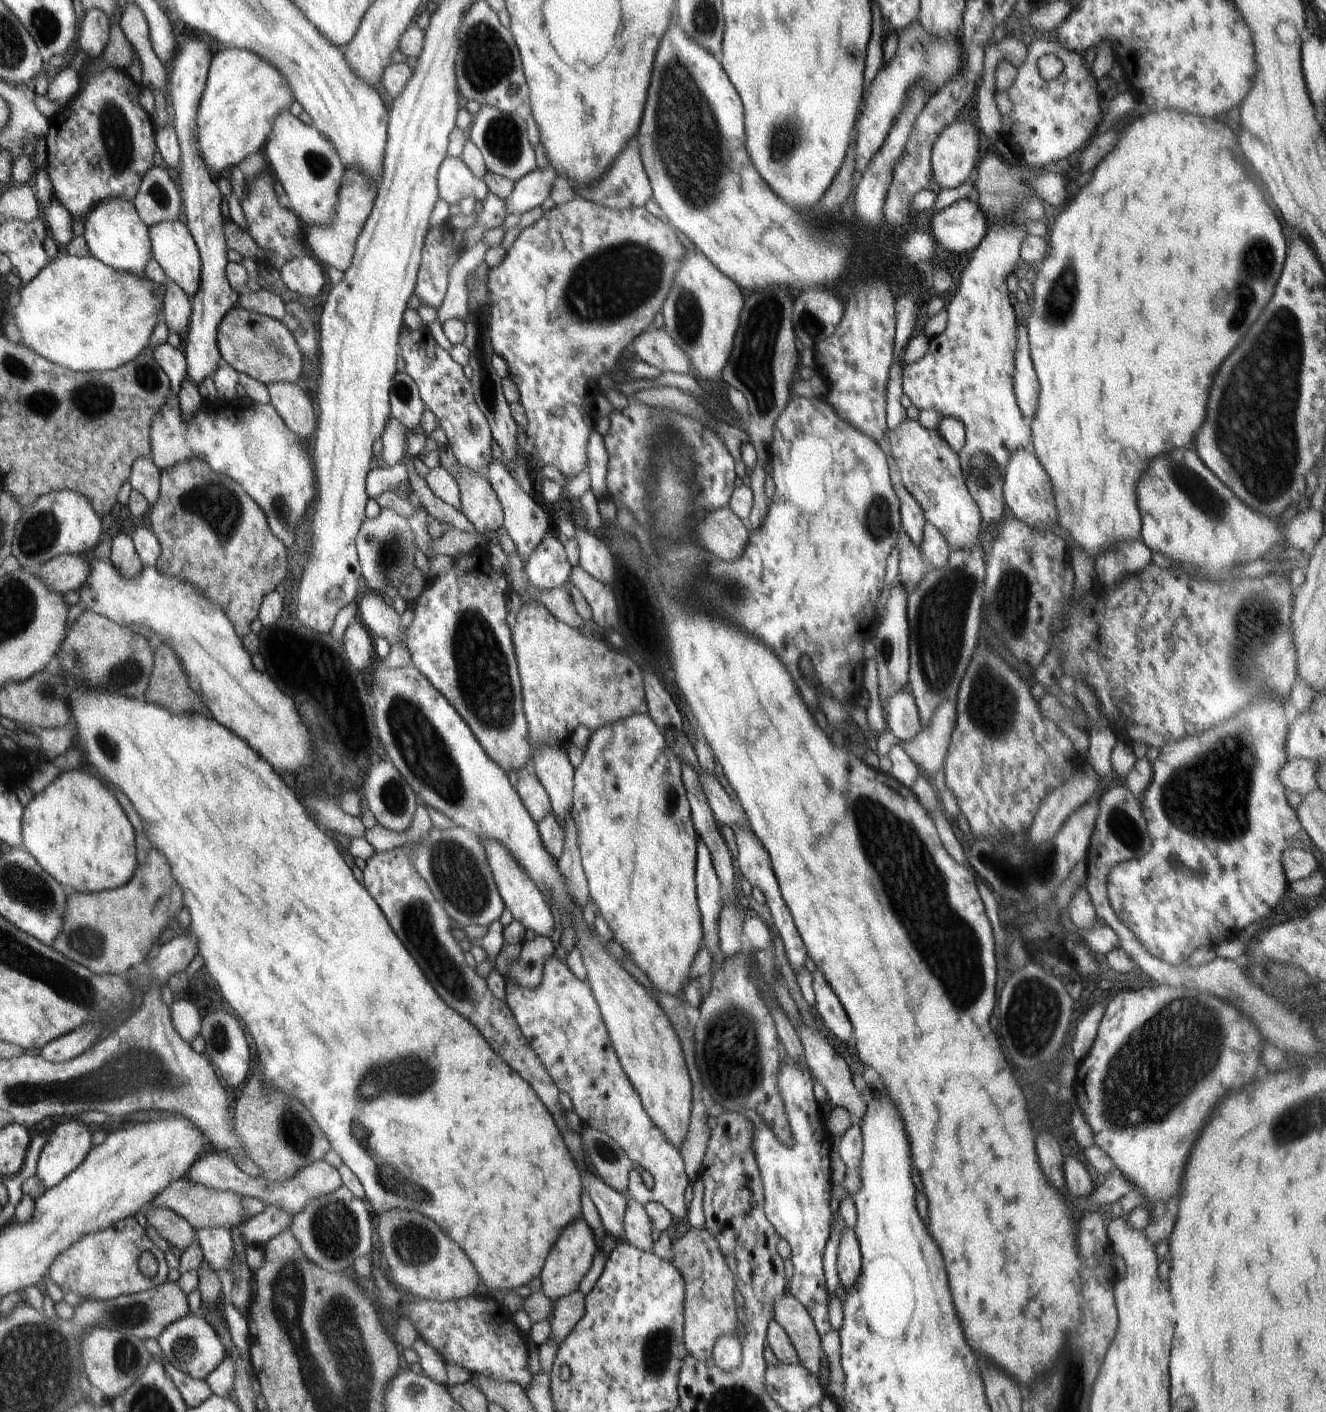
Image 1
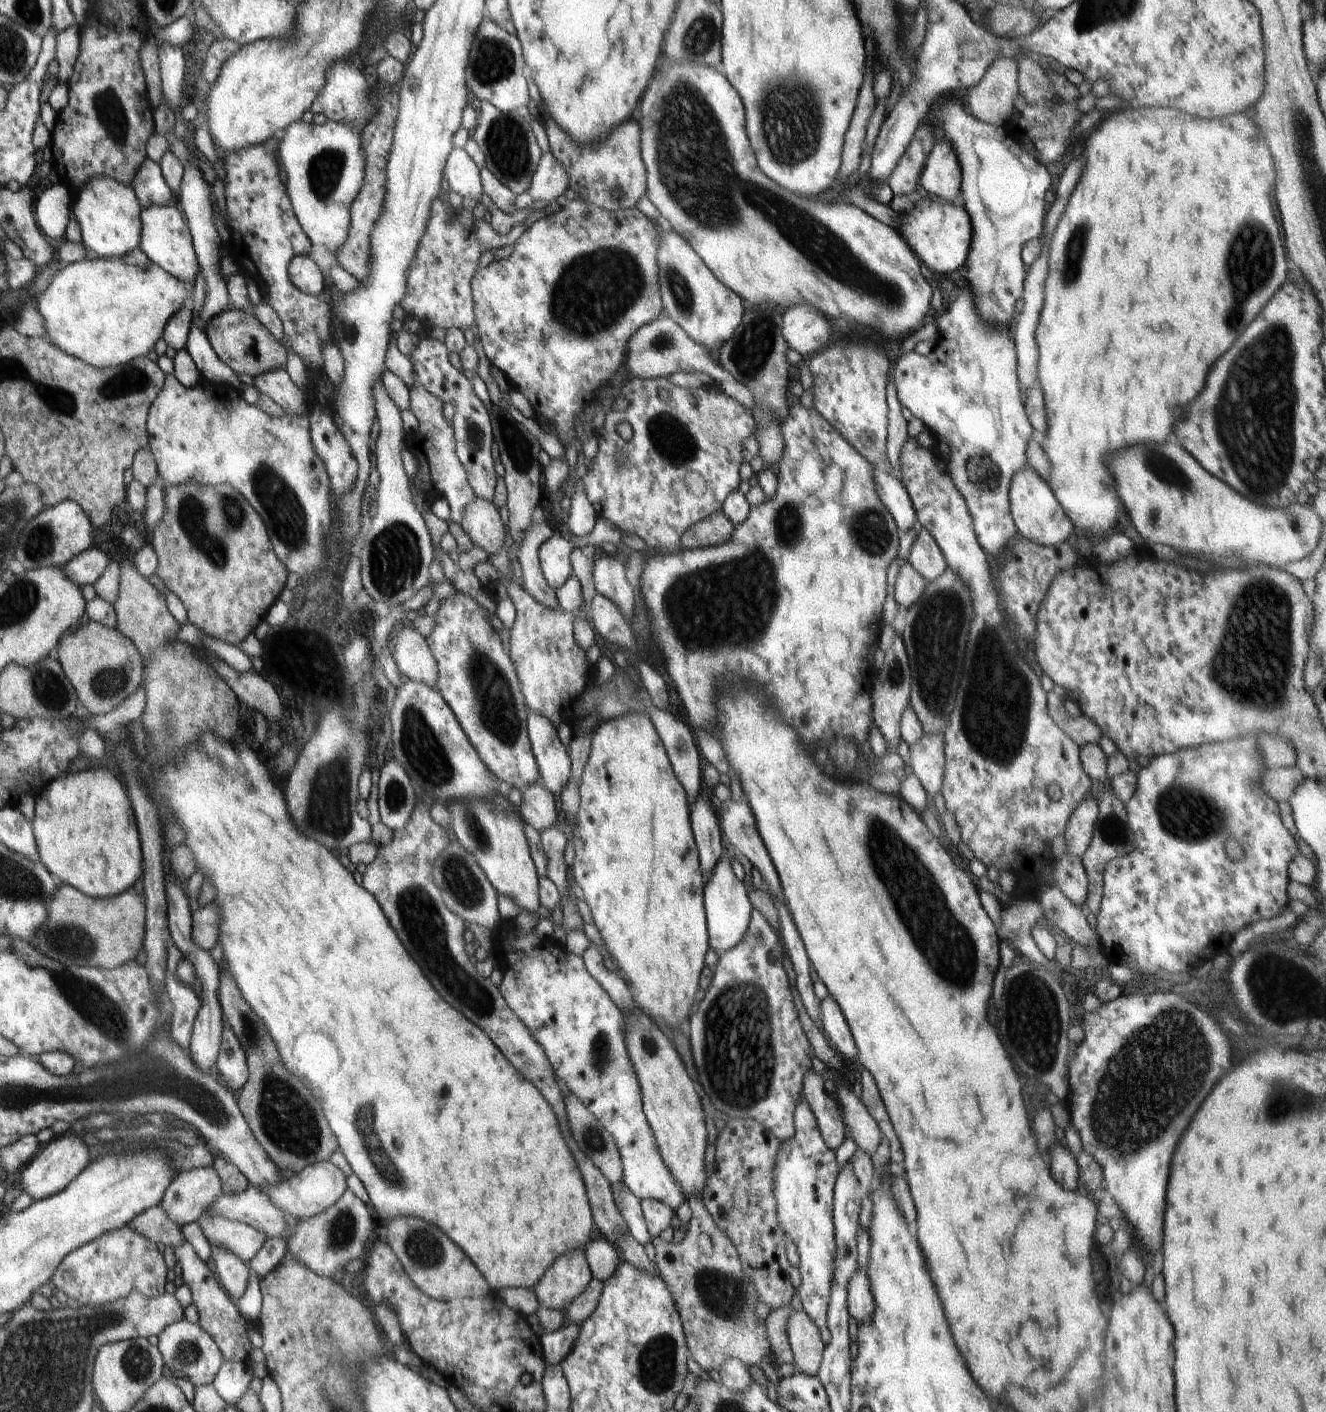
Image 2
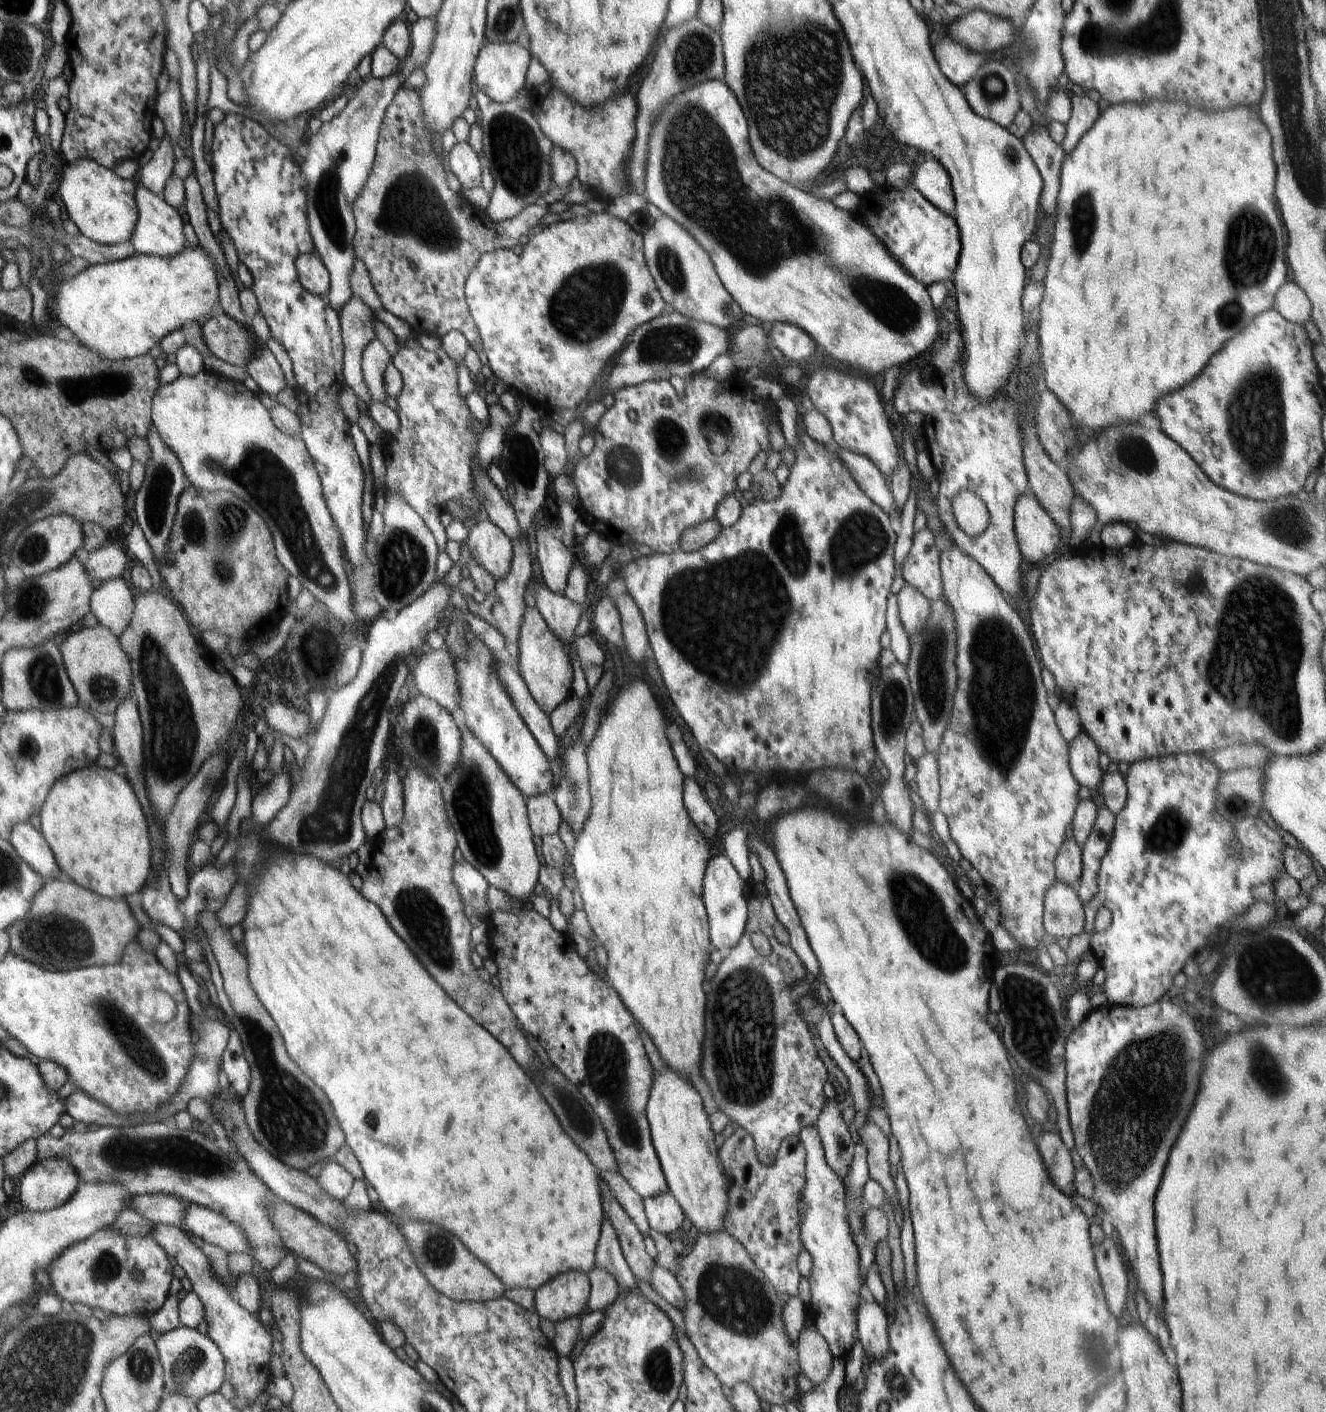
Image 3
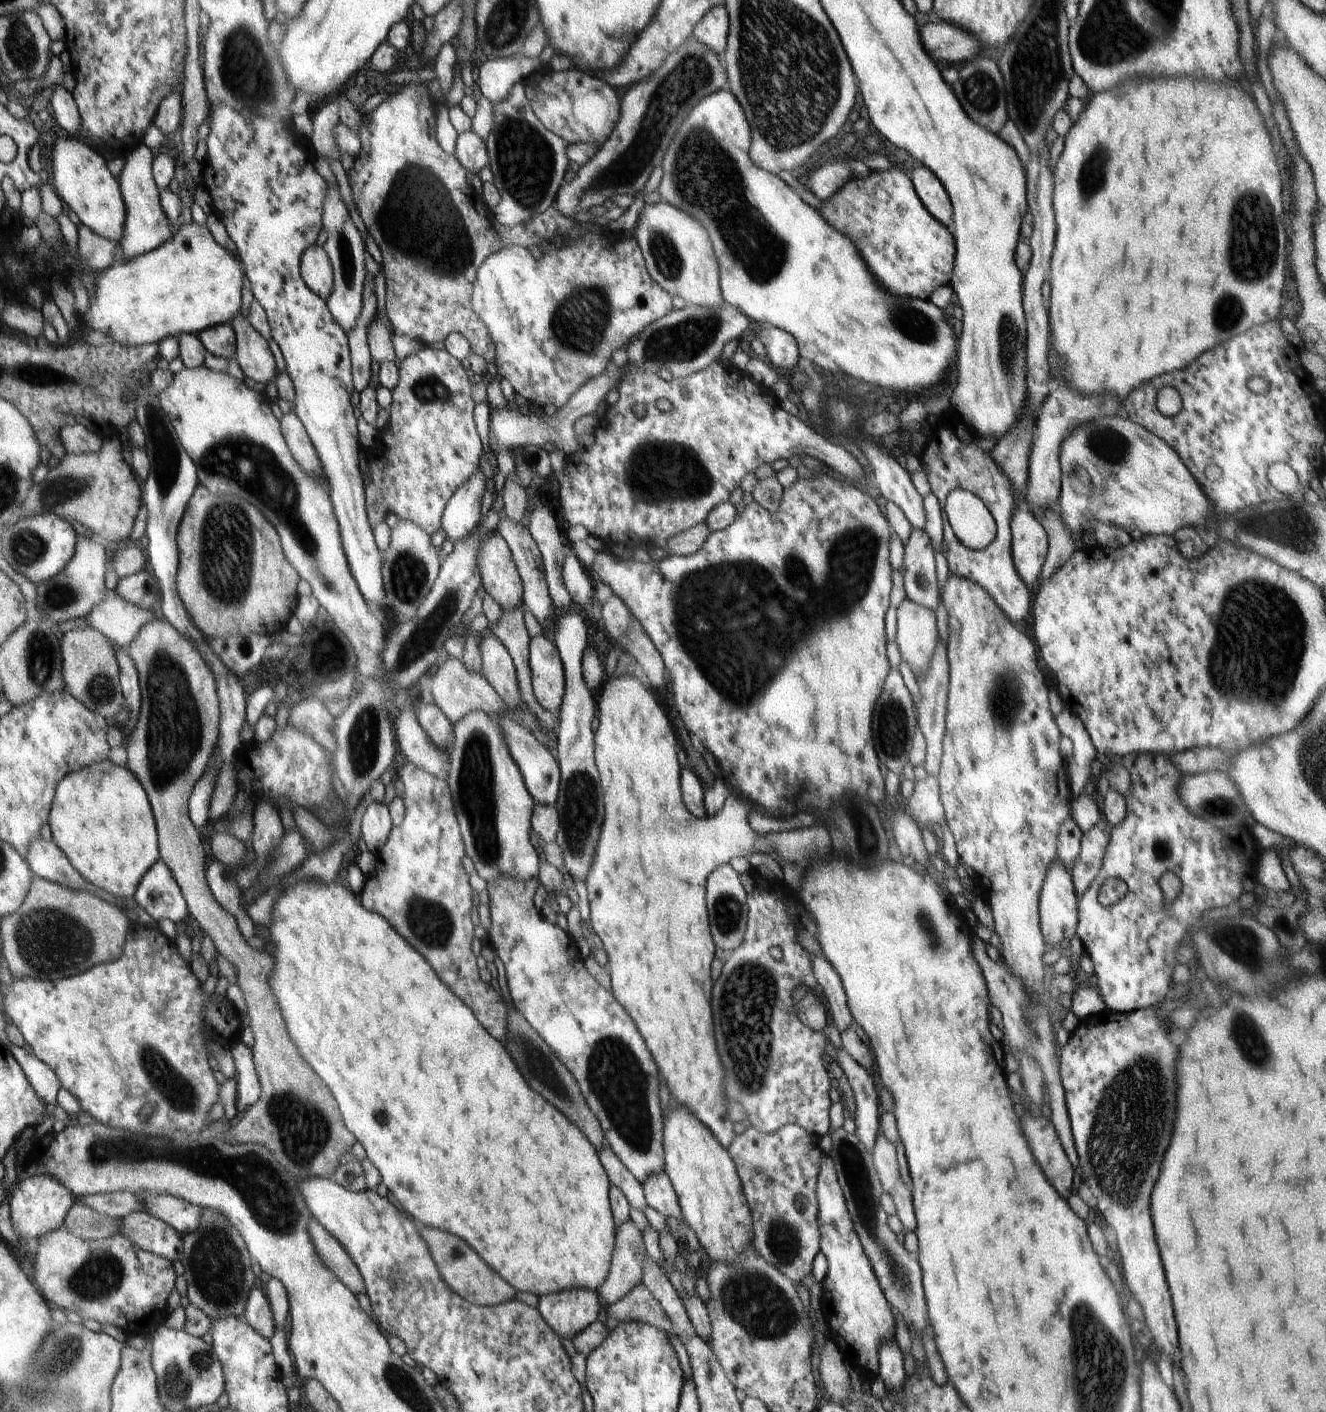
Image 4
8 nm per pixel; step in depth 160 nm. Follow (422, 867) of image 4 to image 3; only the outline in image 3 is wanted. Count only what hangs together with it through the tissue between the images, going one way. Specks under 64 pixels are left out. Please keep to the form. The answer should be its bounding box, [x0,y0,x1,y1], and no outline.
[359,767,542,1078]

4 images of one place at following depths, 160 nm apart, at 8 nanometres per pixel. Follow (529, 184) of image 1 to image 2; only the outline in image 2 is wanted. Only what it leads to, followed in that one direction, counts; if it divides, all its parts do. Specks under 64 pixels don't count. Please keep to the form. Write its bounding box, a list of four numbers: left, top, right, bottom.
[527,152,569,200]

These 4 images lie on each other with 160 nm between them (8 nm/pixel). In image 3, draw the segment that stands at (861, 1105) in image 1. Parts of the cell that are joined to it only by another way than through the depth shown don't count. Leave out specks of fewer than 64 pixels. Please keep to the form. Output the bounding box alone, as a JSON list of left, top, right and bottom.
[855,1121,899,1210]

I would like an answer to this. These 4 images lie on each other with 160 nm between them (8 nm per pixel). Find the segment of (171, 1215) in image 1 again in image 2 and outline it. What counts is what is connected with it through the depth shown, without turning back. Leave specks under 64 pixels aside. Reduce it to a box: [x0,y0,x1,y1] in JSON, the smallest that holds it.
[127,1205,184,1247]

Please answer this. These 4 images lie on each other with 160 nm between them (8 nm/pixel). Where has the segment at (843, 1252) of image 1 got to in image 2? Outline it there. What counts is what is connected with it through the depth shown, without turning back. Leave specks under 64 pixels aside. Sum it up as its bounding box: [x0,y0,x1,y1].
[847,1268,874,1325]

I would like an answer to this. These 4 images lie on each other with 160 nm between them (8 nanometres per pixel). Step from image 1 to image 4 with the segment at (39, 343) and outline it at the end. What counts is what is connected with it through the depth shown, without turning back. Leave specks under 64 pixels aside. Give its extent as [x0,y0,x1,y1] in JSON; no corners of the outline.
[78,221,245,349]

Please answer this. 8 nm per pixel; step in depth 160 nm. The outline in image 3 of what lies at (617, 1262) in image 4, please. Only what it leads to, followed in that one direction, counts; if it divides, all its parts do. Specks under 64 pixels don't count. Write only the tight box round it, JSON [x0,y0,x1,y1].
[587,1267,620,1311]

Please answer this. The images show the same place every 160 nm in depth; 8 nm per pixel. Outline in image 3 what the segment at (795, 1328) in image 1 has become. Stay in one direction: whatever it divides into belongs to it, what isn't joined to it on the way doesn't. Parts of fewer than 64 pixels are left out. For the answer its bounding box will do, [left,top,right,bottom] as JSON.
[795,1326,834,1385]

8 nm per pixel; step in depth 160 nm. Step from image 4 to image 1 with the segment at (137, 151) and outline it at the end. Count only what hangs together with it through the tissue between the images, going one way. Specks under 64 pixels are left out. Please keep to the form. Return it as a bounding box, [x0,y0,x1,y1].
[149,220,201,296]

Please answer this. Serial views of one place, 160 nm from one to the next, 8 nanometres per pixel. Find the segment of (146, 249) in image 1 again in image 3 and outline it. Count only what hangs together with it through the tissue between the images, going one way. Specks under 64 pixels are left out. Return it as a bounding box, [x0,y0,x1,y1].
[59,158,138,246]

